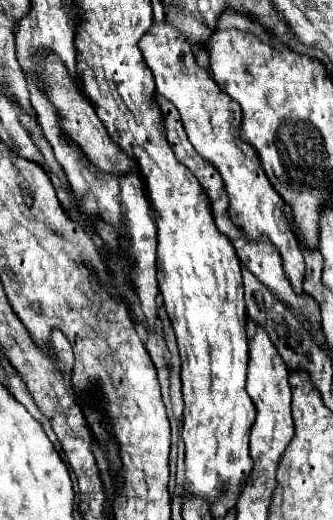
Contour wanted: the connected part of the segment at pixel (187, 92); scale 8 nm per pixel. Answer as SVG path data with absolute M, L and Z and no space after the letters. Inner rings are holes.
M153 23L145 37L141 37L139 49L145 63L153 71L157 93L167 97L179 109L191 145L221 173L231 201L229 213L235 225L239 225L249 239L257 241L263 235L269 237L283 257L283 267L289 281L297 287L297 291L301 291L299 287L305 273L305 263L291 231L291 215L287 213L287 205L281 195L265 177L257 151L241 139L241 107L237 101L217 87L211 73L197 63L191 43L171 23Z

